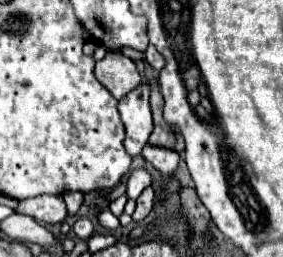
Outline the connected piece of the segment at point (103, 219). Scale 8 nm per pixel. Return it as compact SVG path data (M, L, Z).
M103 209L103 211L101 211L99 223L101 223L101 227L107 229L107 231L115 231L115 229L119 227L119 219L117 219L109 209Z

